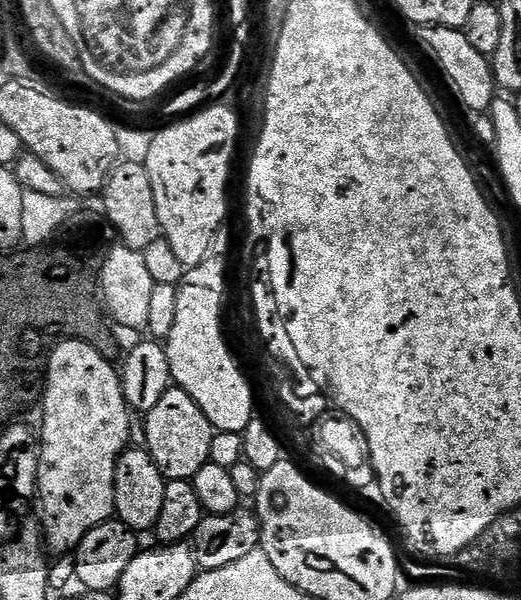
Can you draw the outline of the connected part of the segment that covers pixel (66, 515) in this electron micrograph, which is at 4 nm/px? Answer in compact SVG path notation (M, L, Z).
M63 340L54 345L46 361L41 408L42 432L40 428L36 508L40 513L45 547L52 552L54 548L53 555L59 557L73 553L93 528L115 515L116 466L131 443L132 409L124 398L119 369L111 361L105 360L95 348L79 340Z

